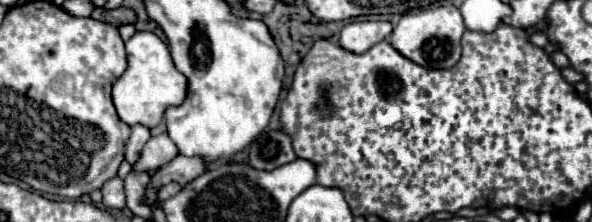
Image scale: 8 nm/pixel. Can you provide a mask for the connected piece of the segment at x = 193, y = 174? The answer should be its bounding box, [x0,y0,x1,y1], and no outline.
[146,155,208,203]

